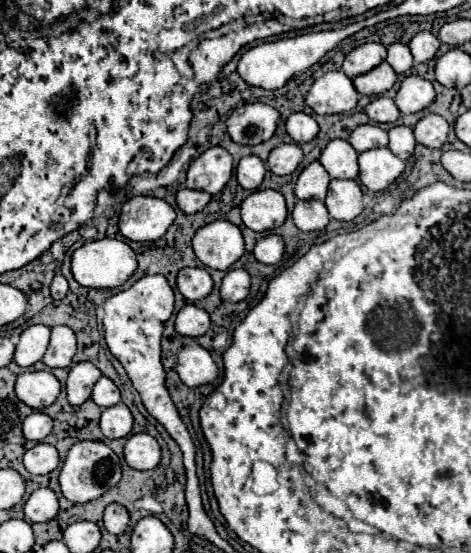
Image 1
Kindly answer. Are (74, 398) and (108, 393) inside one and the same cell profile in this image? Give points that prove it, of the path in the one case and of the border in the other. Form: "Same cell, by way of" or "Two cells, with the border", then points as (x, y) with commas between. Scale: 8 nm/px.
Two cells, with the border (91, 399), (94, 384), (96, 384), (96, 382), (98, 382), (98, 380), (103, 375)

